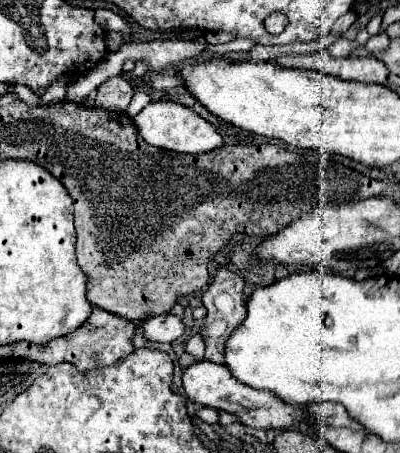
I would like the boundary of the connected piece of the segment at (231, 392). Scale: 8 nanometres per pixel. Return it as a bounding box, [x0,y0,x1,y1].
[182,360,306,430]

